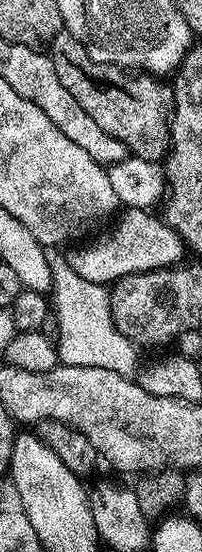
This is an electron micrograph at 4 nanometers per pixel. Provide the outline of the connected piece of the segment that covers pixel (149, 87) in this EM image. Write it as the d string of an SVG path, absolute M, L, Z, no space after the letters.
M64 29L53 38L47 54L67 93L79 101L79 106L99 124L99 129L123 141L130 156L161 161L170 154L173 88L168 82L148 73L134 73L113 63L95 61L85 46Z

